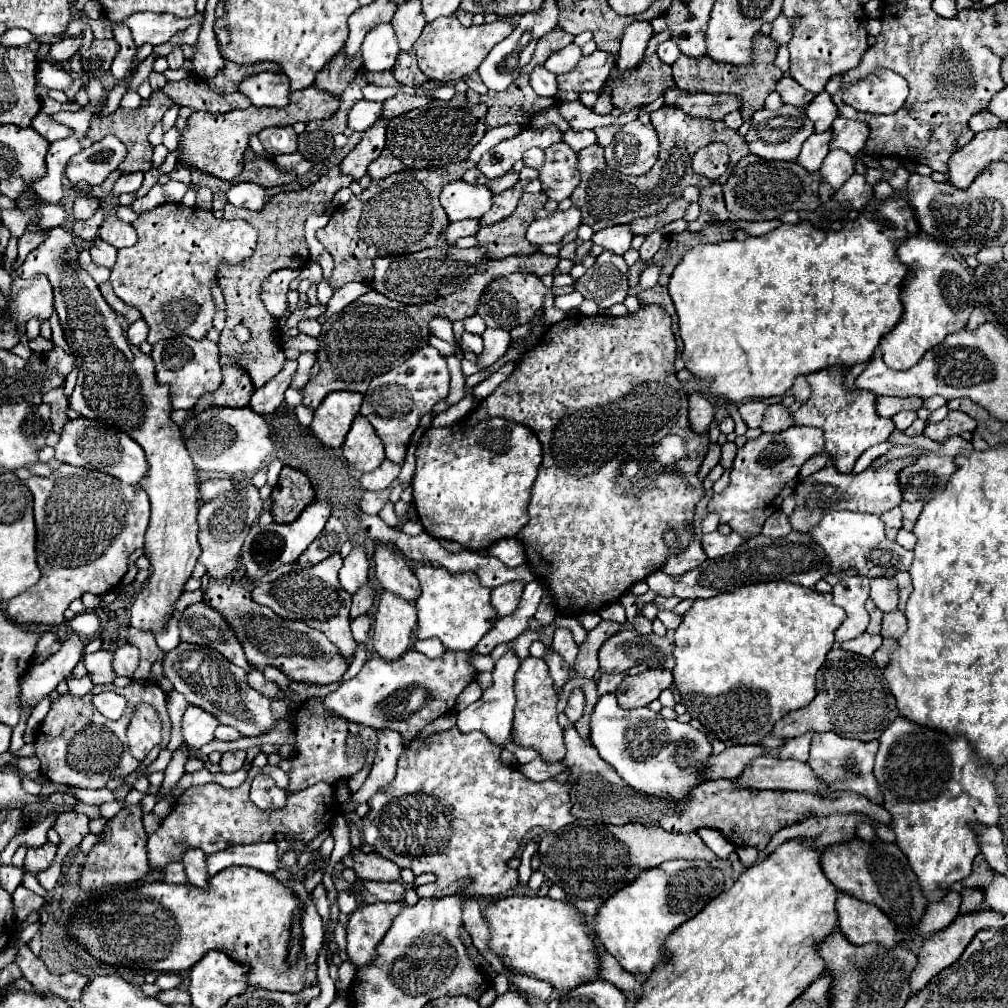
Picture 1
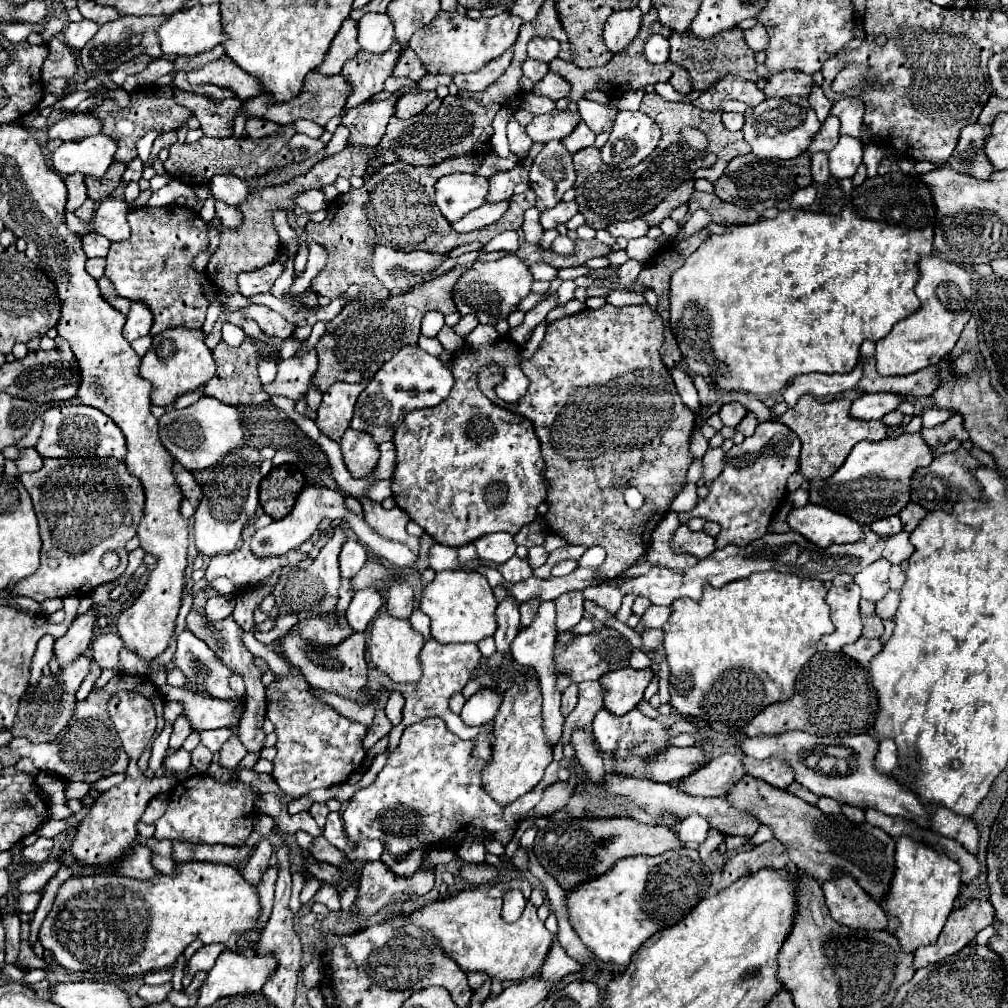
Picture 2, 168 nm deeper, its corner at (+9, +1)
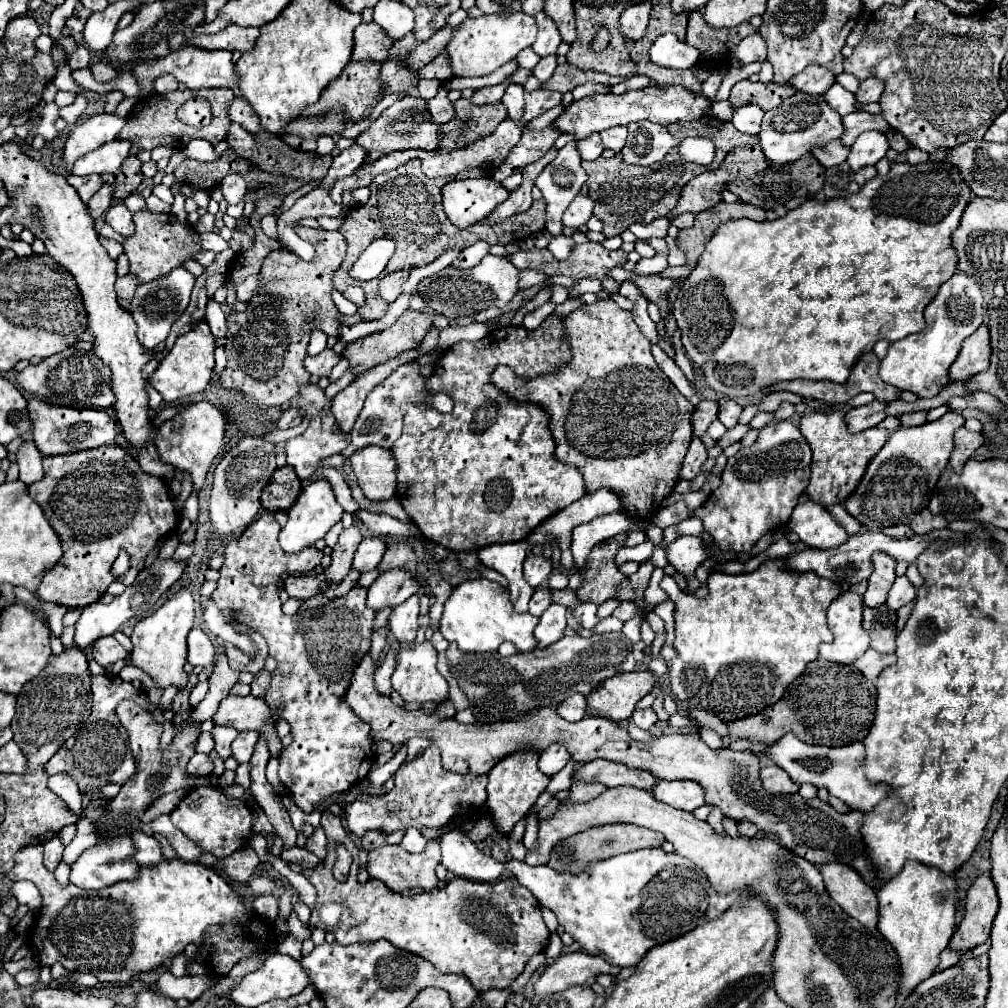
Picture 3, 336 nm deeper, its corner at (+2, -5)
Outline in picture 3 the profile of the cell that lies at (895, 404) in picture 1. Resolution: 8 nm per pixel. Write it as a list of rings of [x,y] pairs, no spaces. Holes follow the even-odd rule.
[[[874,400],[870,404],[850,408],[846,412],[846,416],[844,416],[844,422],[846,422],[848,432],[856,434],[856,432],[862,432],[862,430],[878,426],[884,418],[886,418],[886,406],[882,402],[878,402],[878,400]]]

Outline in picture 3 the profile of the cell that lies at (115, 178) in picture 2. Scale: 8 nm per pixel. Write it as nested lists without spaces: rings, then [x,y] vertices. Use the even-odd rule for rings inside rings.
[[[128,156],[126,162],[122,162],[118,174],[104,174],[102,180],[104,182],[112,182],[114,184],[114,200],[124,200],[126,196],[130,196],[132,192],[138,190],[138,186],[144,180],[142,174],[142,164],[136,156]]]

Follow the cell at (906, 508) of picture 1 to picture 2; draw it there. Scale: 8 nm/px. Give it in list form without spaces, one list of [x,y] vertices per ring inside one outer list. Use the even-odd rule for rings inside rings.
[[[909,502],[907,508],[903,508],[903,512],[899,514],[899,516],[901,516],[901,522],[903,522],[903,530],[905,530],[905,532],[913,532],[915,526],[923,520],[925,514],[927,514],[925,508],[921,508],[919,504]]]

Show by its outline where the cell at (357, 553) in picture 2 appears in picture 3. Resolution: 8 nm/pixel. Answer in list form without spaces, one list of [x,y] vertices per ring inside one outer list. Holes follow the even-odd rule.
[[[364,538],[354,554],[354,570],[360,572],[368,572],[374,570],[378,566],[378,562],[382,560],[382,554],[386,552],[386,542],[382,538]]]

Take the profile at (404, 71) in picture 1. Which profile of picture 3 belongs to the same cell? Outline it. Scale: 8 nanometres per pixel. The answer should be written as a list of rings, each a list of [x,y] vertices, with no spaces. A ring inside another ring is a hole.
[[[442,52],[438,58],[434,58],[430,64],[426,64],[420,70],[422,78],[434,78],[434,80],[450,80],[454,76],[454,72],[450,70],[450,62],[446,58],[446,52]]]

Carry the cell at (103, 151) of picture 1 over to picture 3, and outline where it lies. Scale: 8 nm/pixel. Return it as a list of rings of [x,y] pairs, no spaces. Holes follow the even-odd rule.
[[[112,140],[106,142],[104,146],[100,146],[98,150],[92,150],[90,154],[84,154],[82,158],[78,158],[70,172],[72,174],[104,174],[110,172],[114,174],[118,170],[118,166],[124,162],[124,158],[130,152],[130,142],[128,140]]]

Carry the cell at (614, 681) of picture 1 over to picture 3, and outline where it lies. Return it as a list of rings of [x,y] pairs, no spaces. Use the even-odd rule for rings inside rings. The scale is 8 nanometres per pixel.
[[[570,760],[568,766],[566,766],[560,774],[556,774],[556,776],[550,778],[550,784],[546,786],[546,792],[558,794],[558,792],[562,792],[562,790],[568,790],[568,788],[570,788],[570,776],[572,776],[572,772],[574,772],[574,762]]]

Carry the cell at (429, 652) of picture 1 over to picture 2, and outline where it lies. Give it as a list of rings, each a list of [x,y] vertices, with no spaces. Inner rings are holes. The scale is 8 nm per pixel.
[[[415,610],[415,612],[411,614],[409,622],[411,622],[411,626],[413,626],[417,632],[421,632],[421,636],[423,636],[425,642],[431,638],[431,634],[429,634],[429,618],[427,618],[421,610]]]

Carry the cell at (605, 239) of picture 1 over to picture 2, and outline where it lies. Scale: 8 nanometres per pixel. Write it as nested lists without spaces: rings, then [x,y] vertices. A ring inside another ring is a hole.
[[[637,218],[637,220],[629,220],[629,222],[615,222],[615,224],[609,224],[605,228],[613,238],[625,238],[625,240],[631,240],[631,238],[639,238],[639,236],[645,236],[649,226],[645,224],[645,220]]]

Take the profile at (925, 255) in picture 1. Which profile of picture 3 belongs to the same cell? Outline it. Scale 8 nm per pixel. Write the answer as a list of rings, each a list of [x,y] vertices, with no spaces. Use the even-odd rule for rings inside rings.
[[[956,272],[940,286],[938,296],[926,308],[926,328],[890,344],[886,358],[880,362],[880,378],[900,390],[910,390],[918,398],[938,396],[950,382],[948,368],[956,360],[964,338],[984,322],[984,298],[980,286],[966,274]]]

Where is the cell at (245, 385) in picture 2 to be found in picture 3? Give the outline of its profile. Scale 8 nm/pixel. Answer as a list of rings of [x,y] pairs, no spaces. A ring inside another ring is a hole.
[[[322,232],[316,254],[310,262],[290,250],[272,250],[262,264],[262,286],[254,290],[244,312],[230,312],[226,332],[226,368],[222,384],[242,390],[266,406],[280,406],[298,394],[302,384],[310,382],[310,374],[302,366],[312,330],[338,336],[342,322],[332,302],[332,276],[346,254],[346,240],[340,232]]]

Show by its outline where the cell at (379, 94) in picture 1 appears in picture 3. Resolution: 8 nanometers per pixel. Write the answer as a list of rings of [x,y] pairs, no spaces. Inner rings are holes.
[[[420,80],[416,88],[424,100],[430,100],[438,92],[438,88],[442,88],[442,86],[444,86],[444,82],[438,82],[438,80]]]

